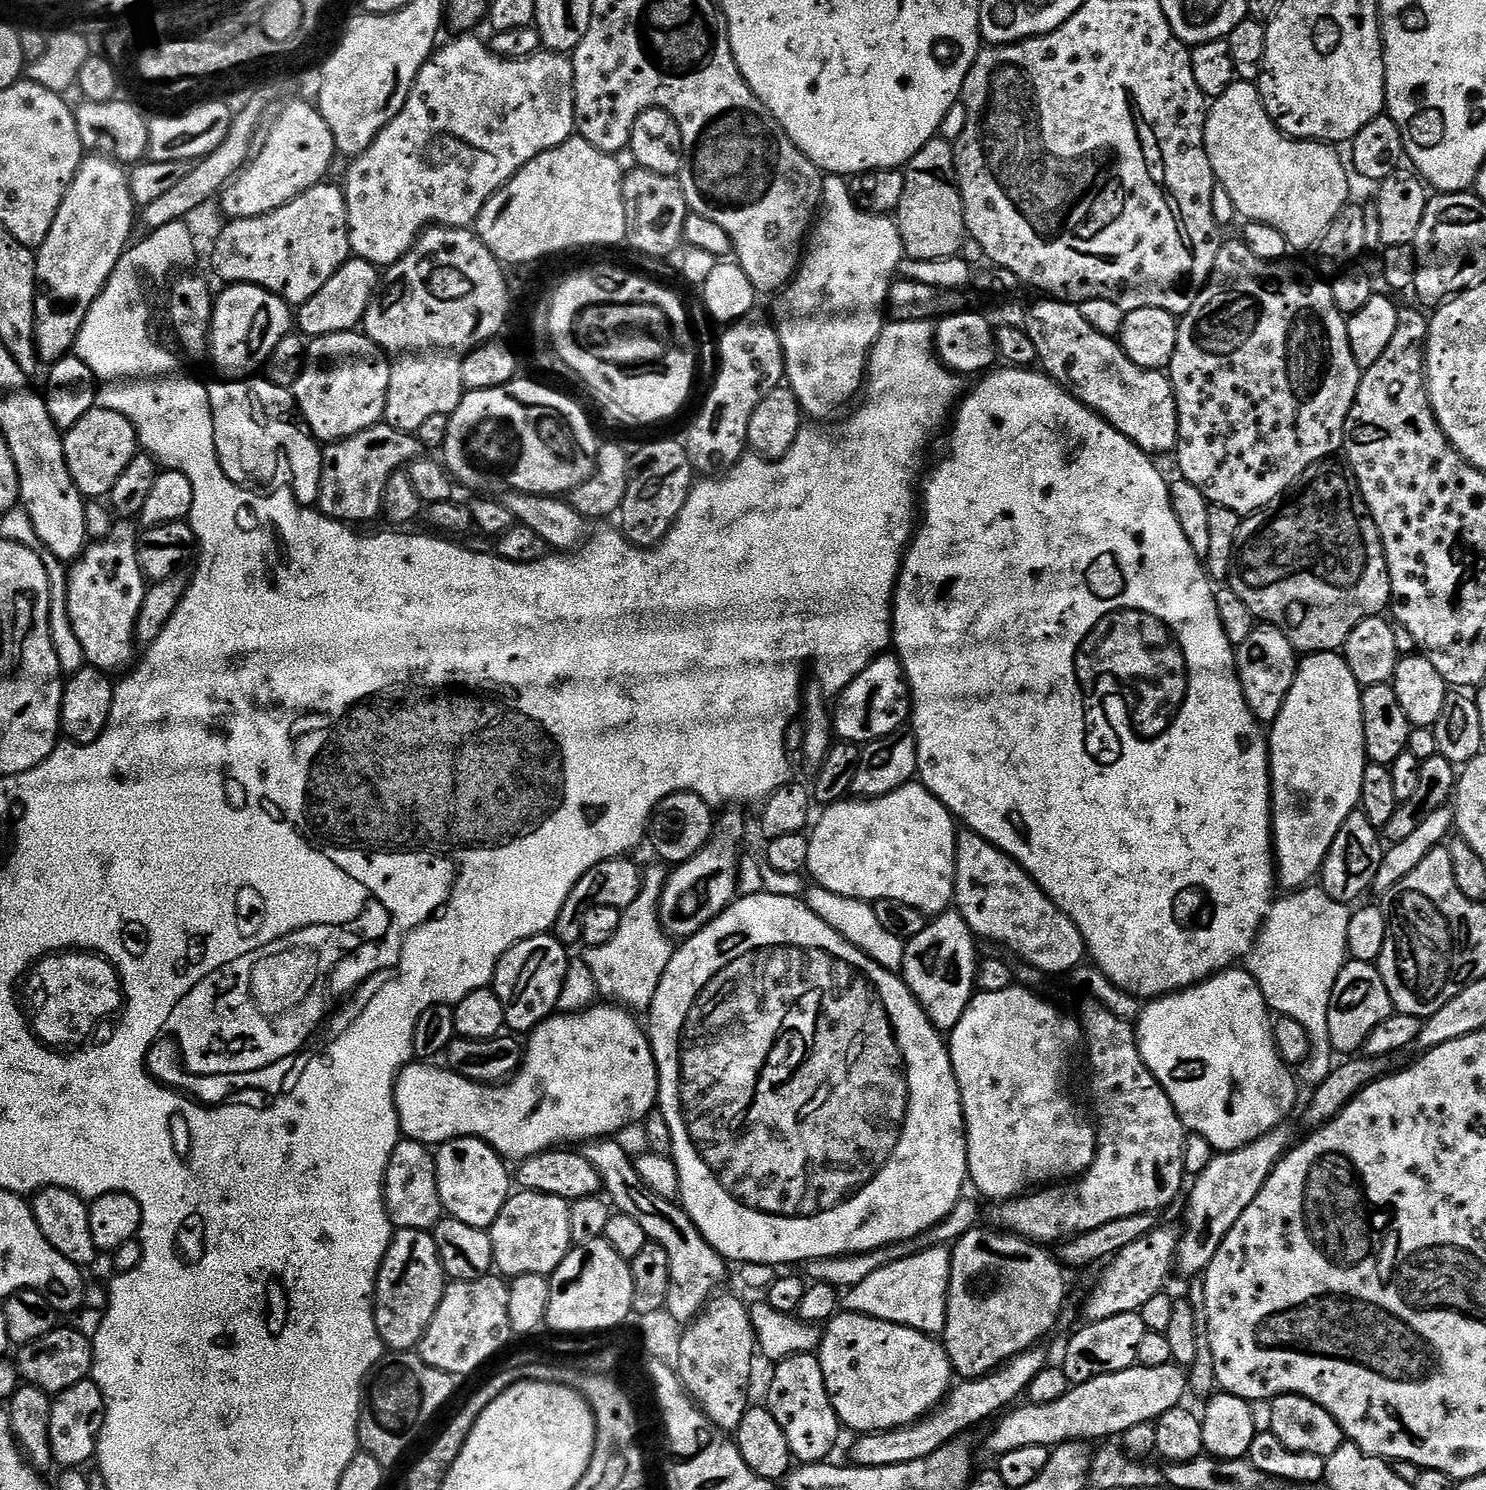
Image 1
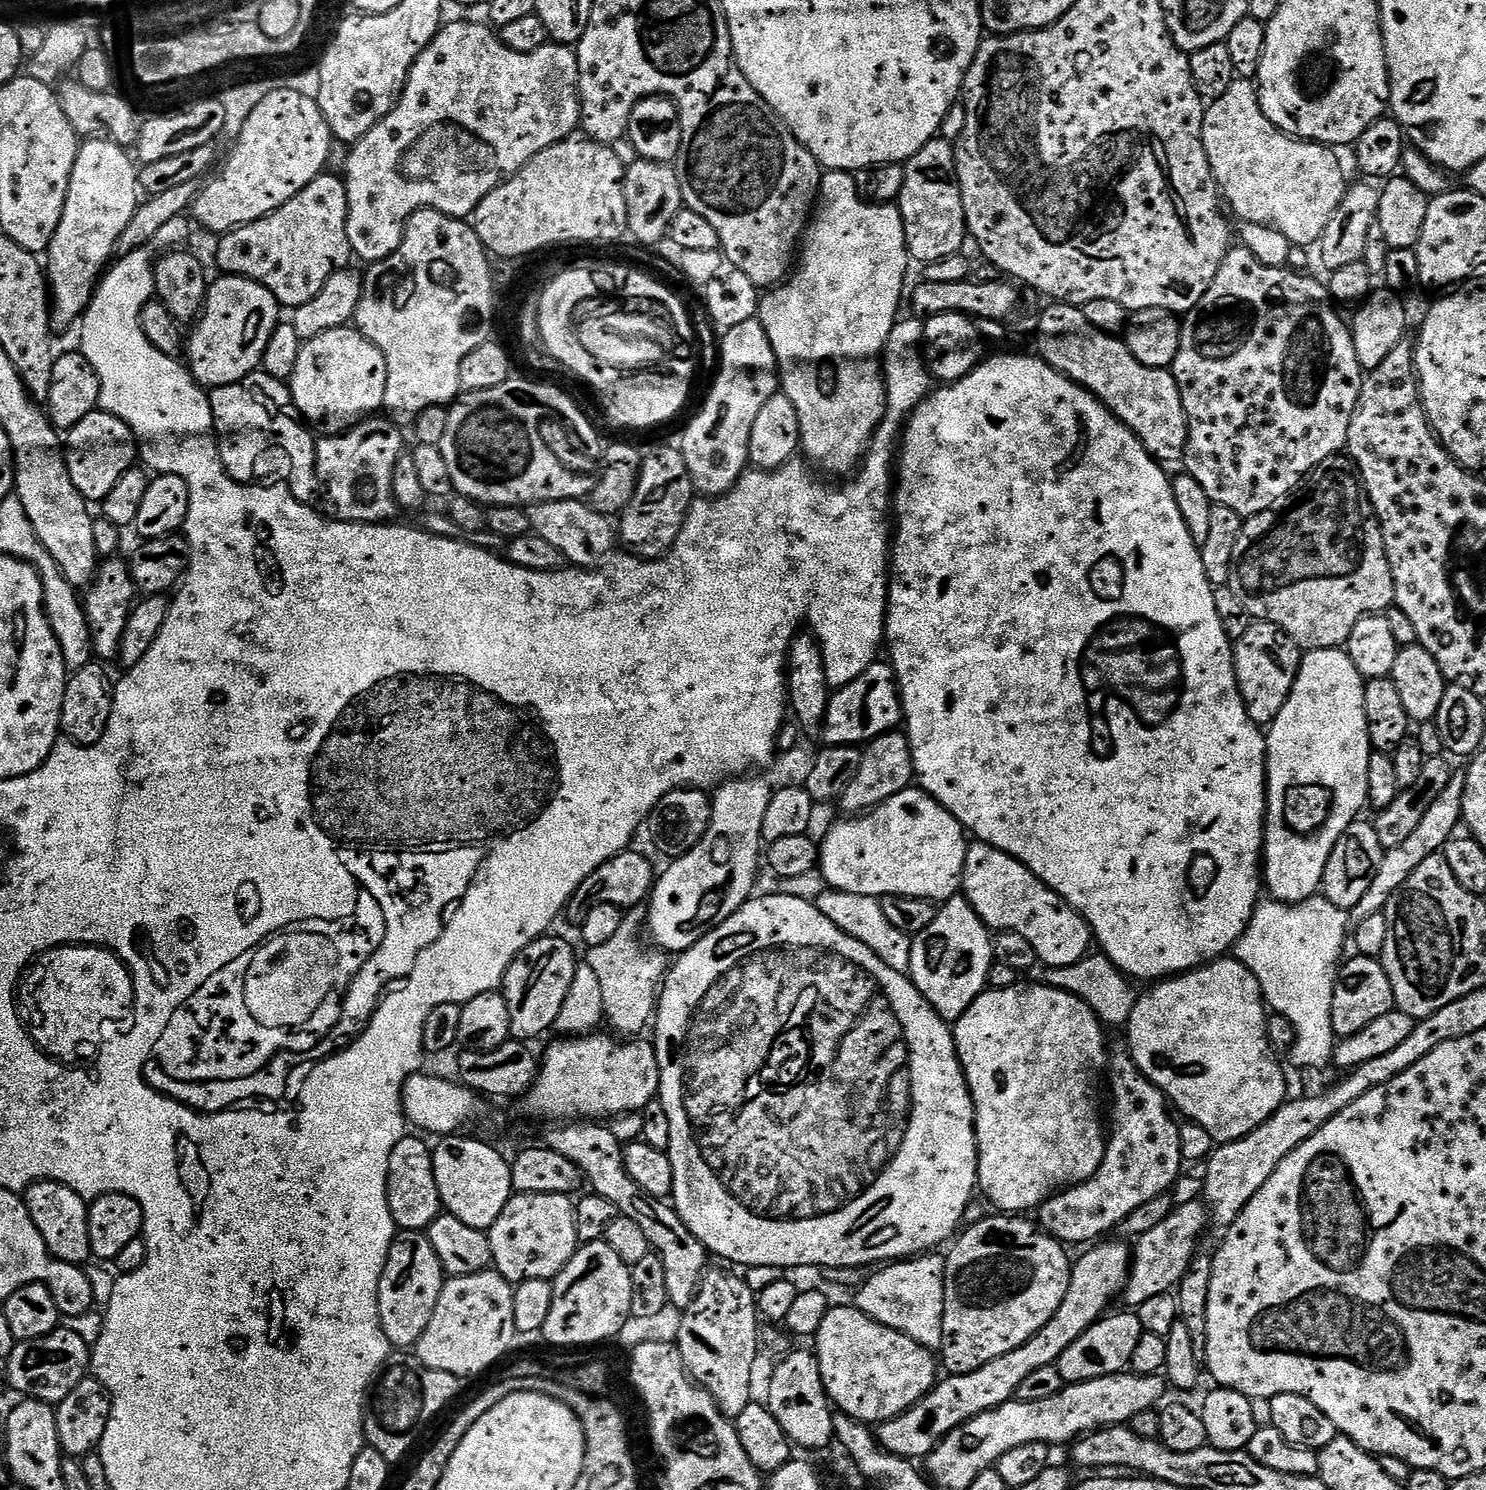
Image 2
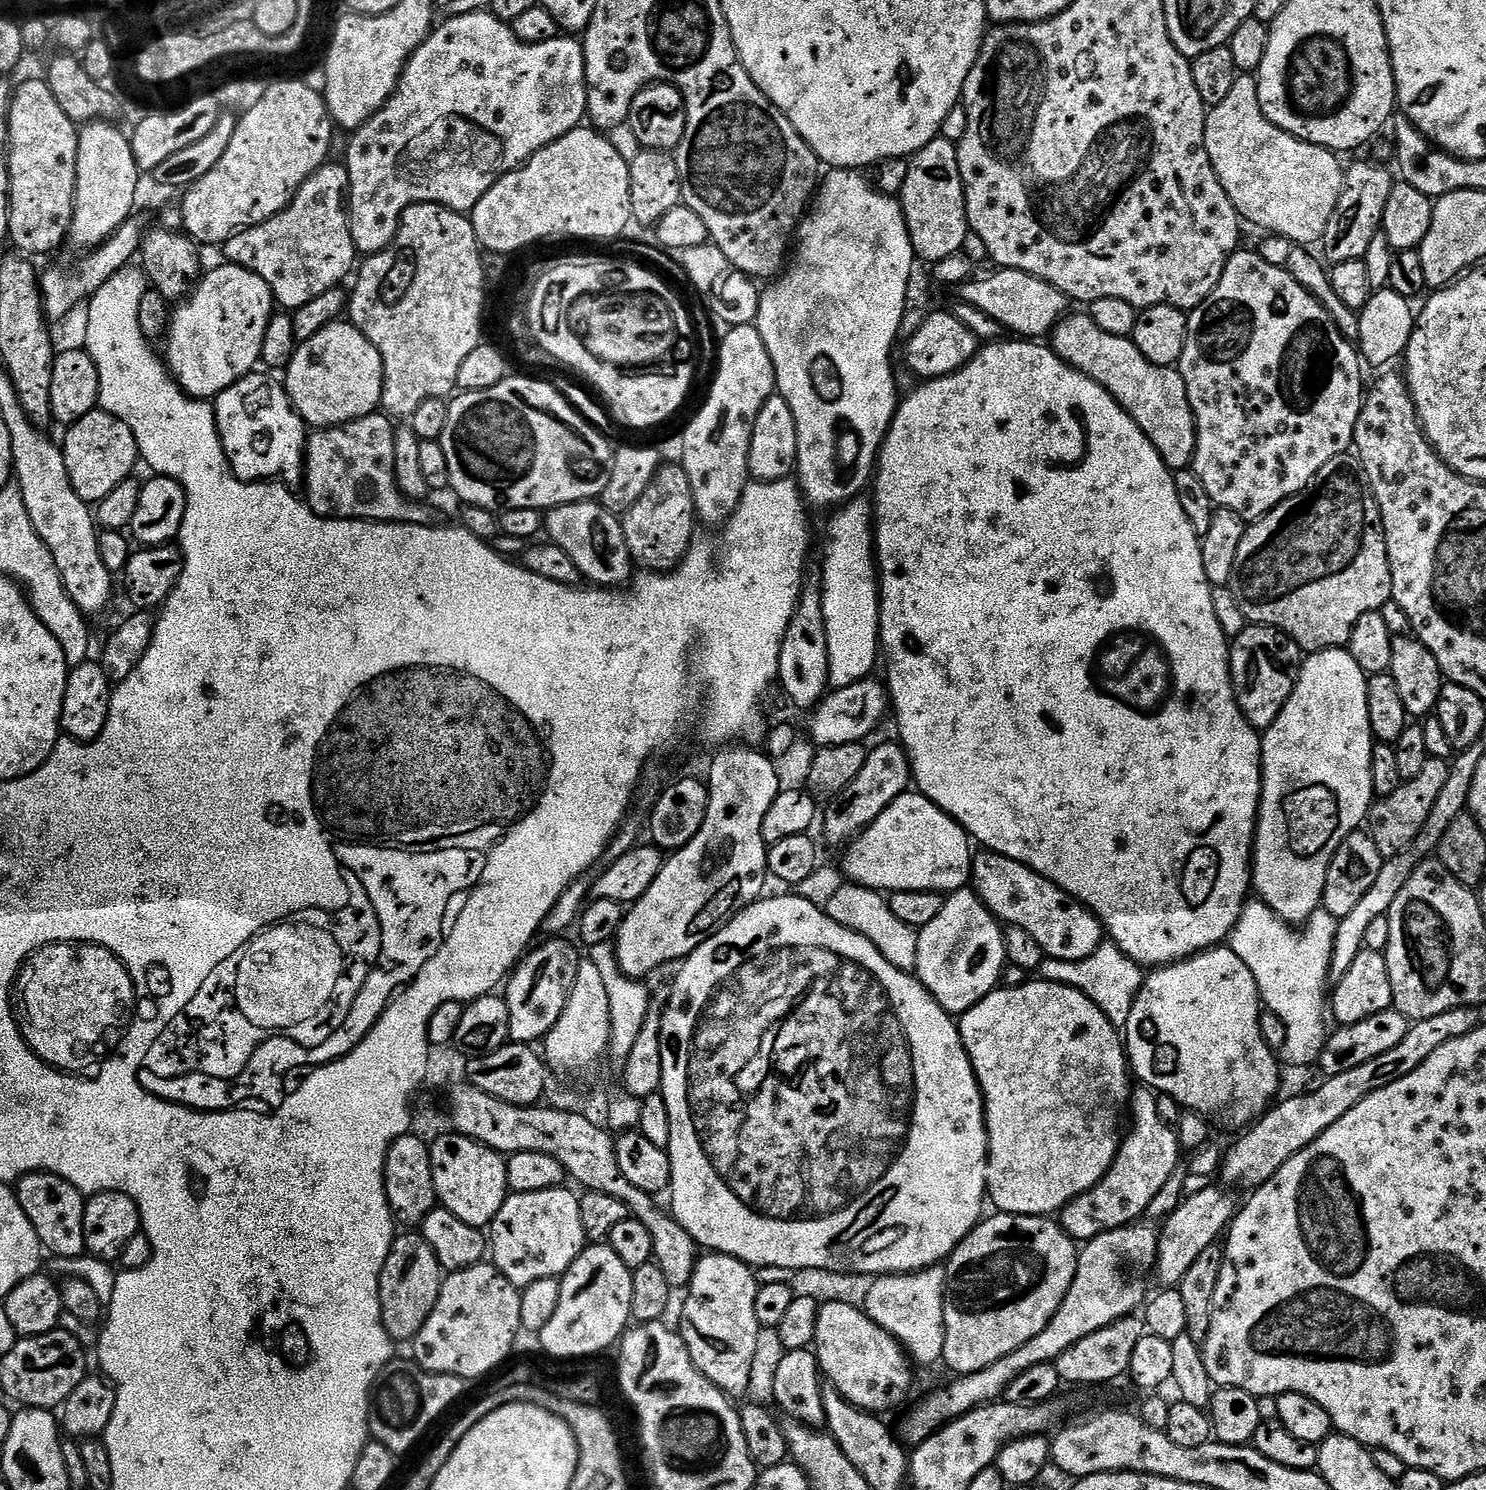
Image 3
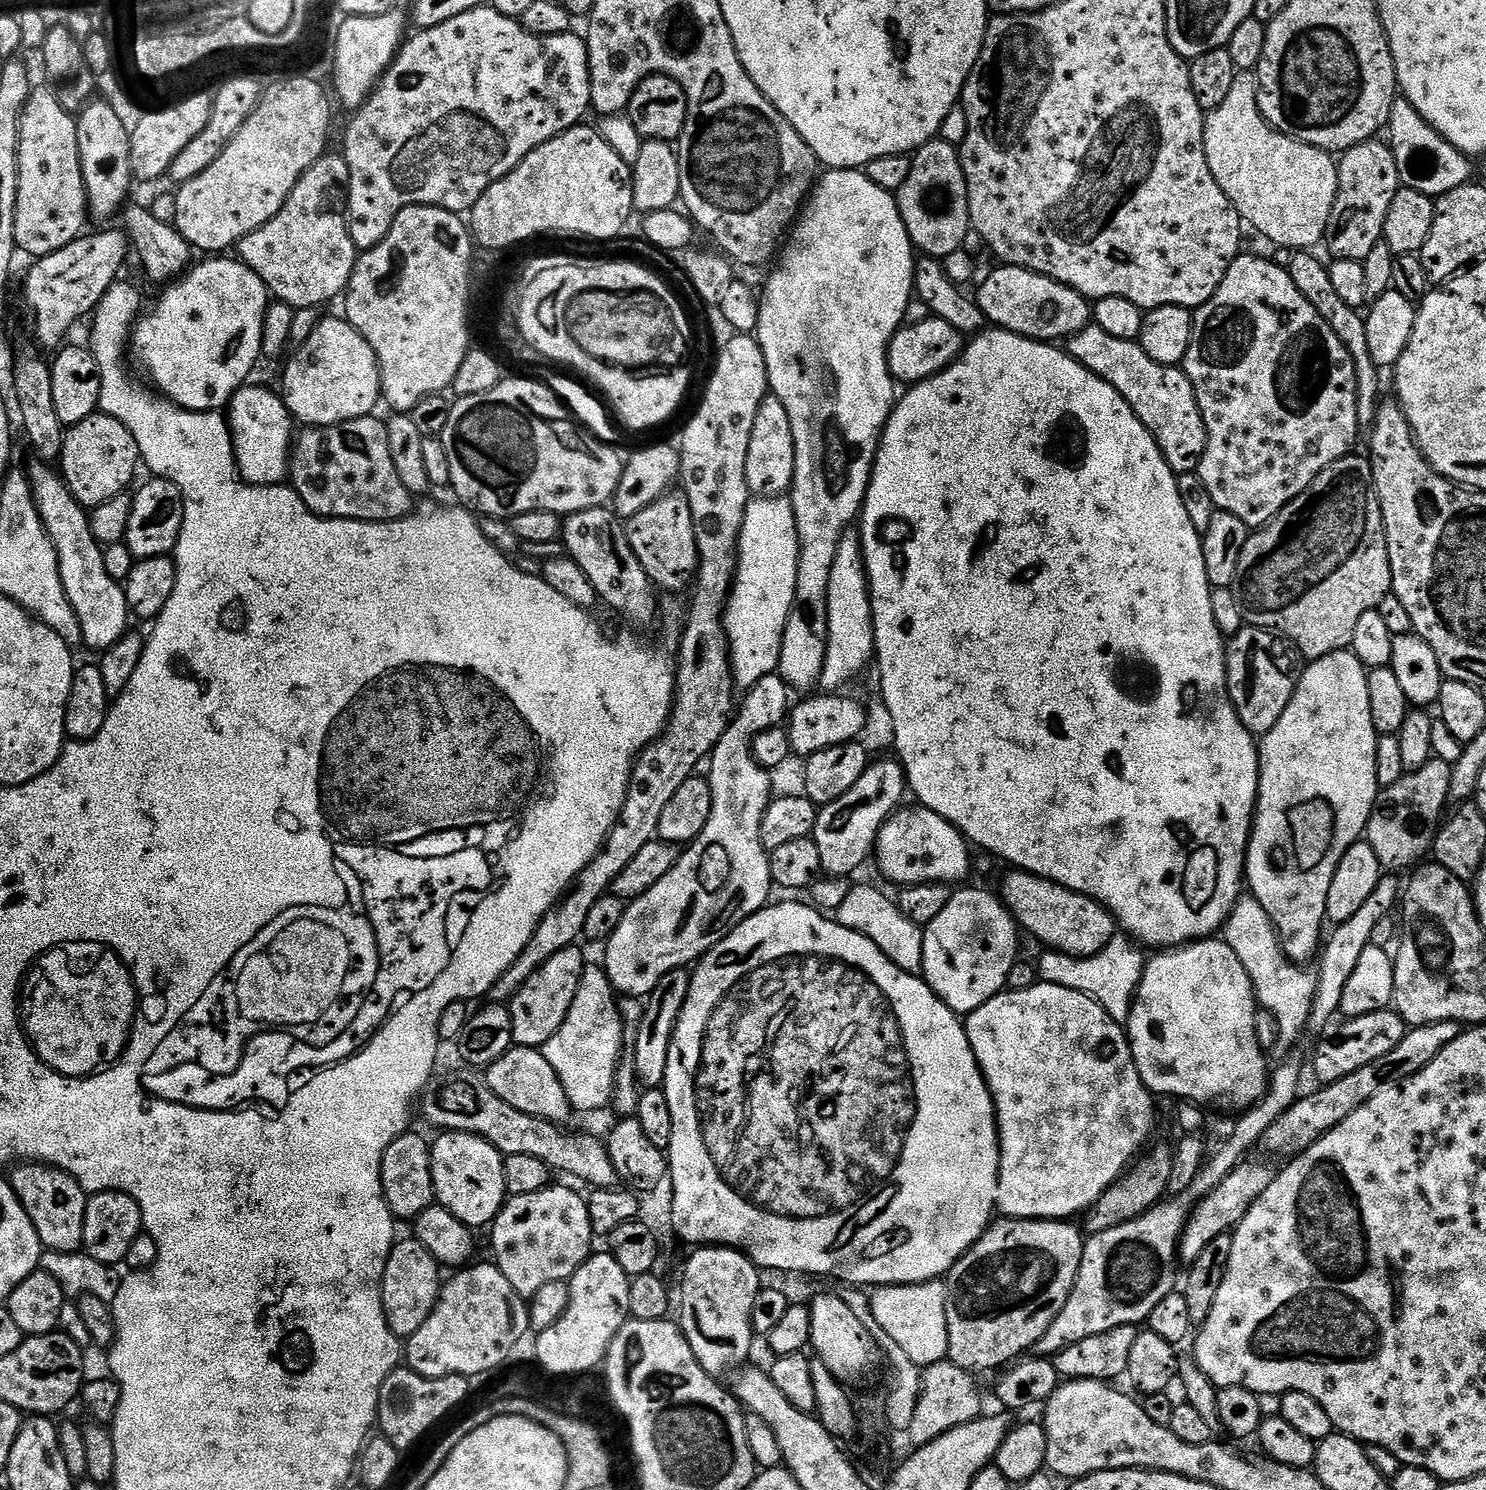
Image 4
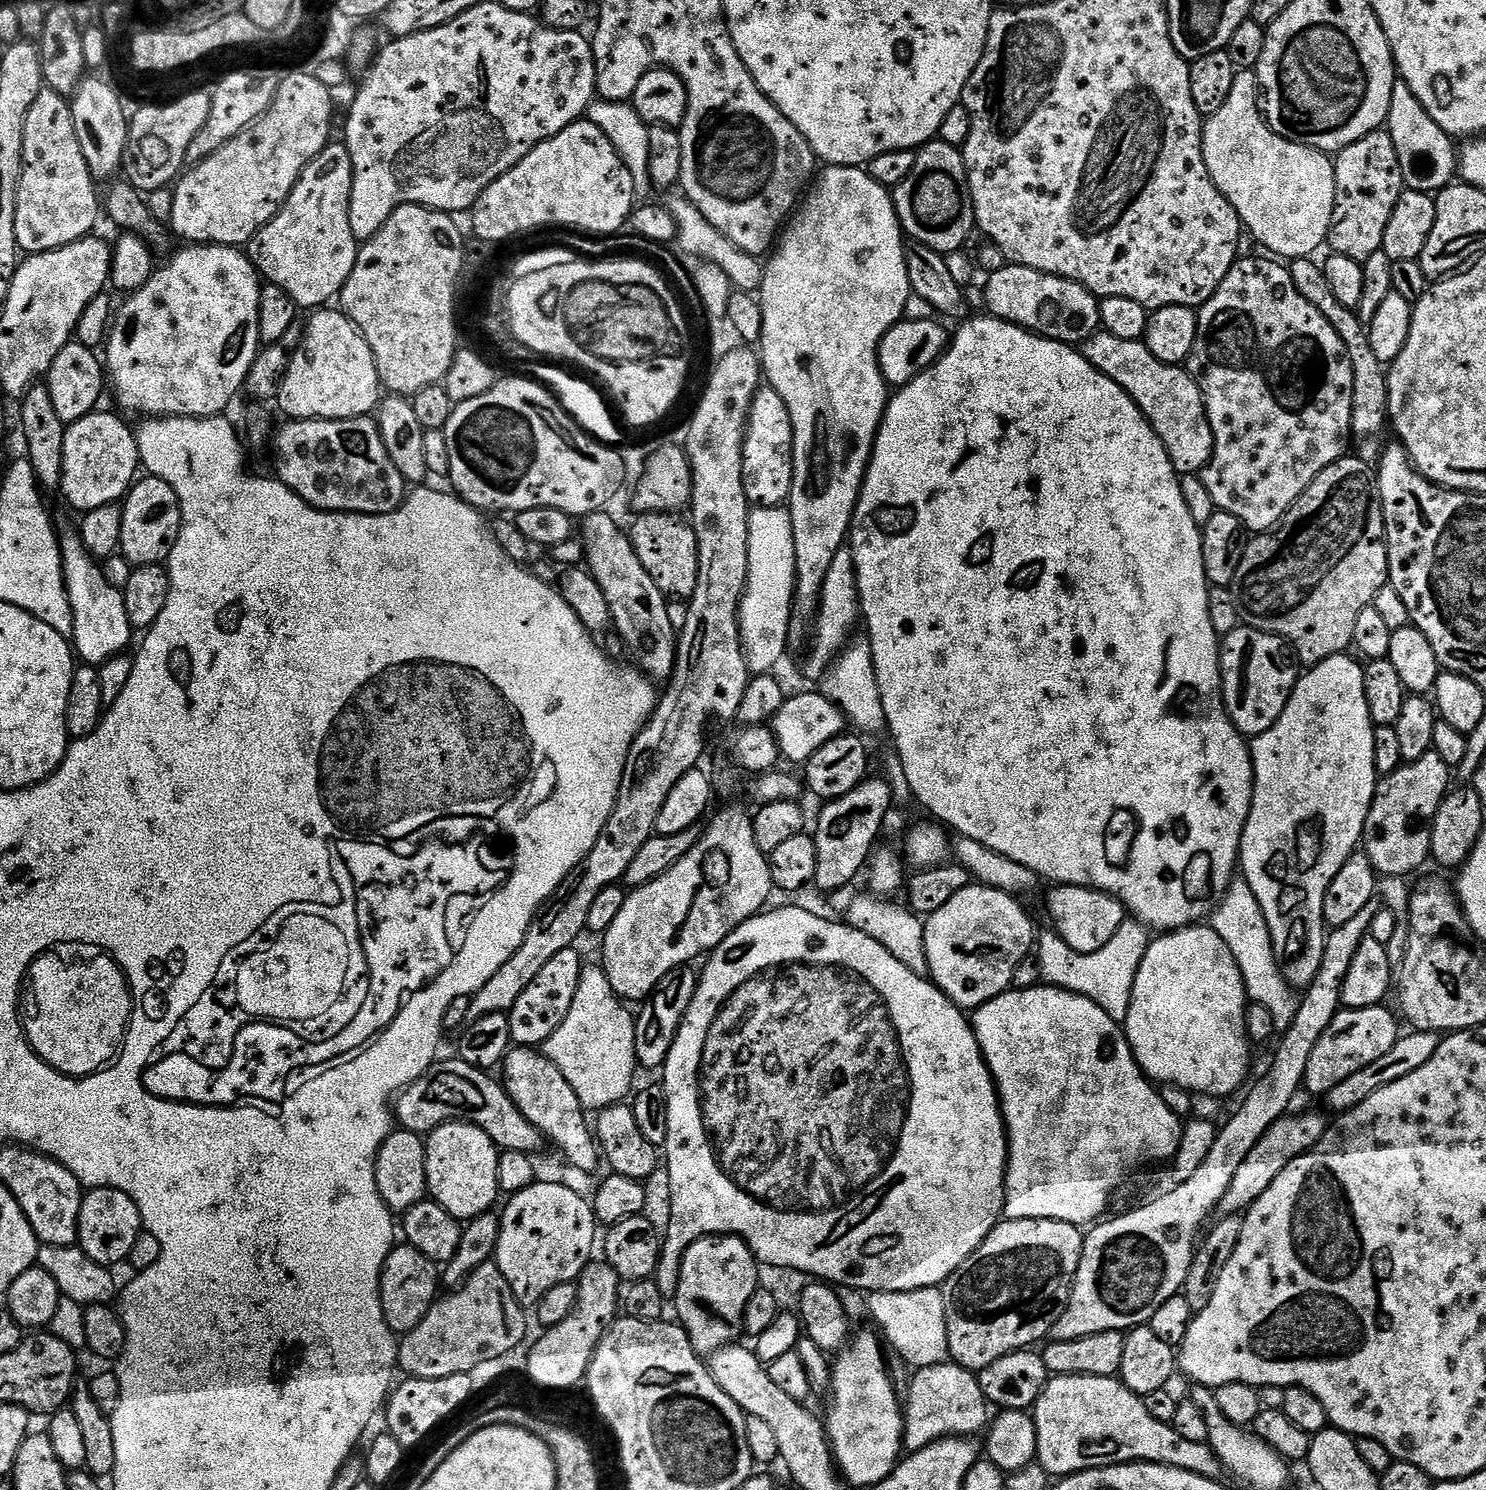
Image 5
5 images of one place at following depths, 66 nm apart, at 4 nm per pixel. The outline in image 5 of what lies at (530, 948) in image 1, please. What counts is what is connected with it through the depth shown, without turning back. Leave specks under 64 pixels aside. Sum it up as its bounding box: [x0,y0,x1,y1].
[507,946,585,1048]

